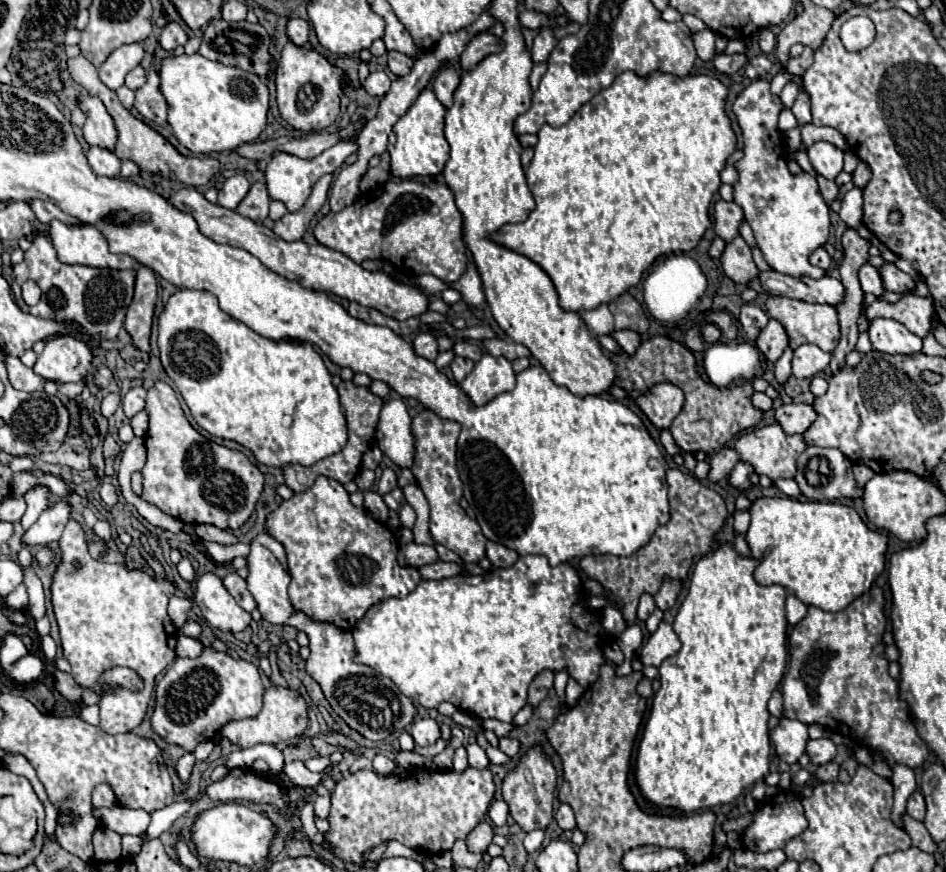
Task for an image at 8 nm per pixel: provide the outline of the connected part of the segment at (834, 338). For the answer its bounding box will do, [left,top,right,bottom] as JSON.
[766,296,840,352]

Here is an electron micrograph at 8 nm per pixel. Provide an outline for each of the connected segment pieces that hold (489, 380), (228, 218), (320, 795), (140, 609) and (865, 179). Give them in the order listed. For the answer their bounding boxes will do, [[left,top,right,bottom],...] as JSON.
[[460,354,514,406],[168,188,430,320],[314,784,330,818],[52,520,176,734],[852,162,872,188]]

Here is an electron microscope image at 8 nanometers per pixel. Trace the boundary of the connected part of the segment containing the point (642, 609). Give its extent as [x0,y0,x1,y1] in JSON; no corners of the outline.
[638,594,656,622]

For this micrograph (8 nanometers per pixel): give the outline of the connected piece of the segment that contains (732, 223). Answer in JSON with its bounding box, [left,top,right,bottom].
[714,200,744,244]

